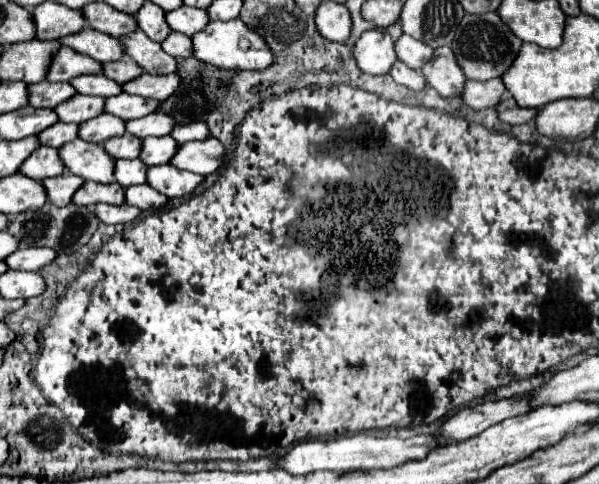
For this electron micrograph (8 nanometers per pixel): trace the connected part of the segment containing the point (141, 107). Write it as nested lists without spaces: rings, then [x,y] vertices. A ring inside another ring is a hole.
[[[118,94],[118,96],[106,98],[106,112],[122,120],[142,118],[154,112],[156,106],[158,106],[158,100],[146,100],[142,96],[132,96],[132,94]]]

